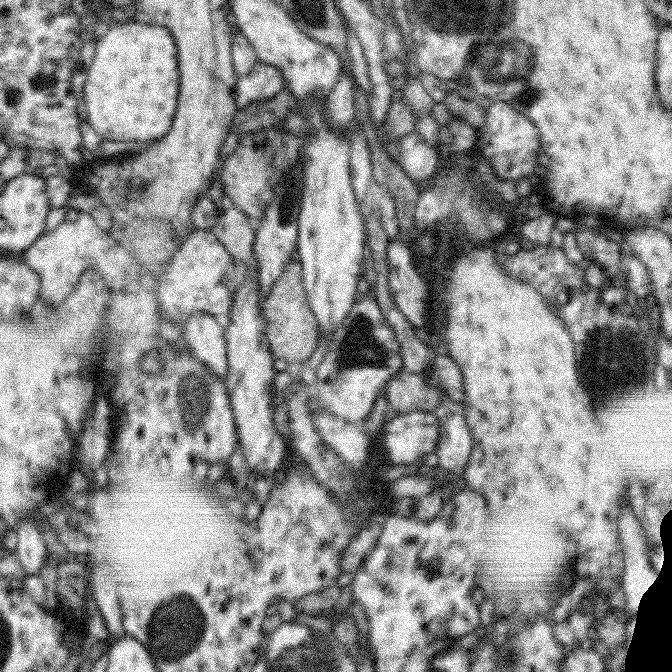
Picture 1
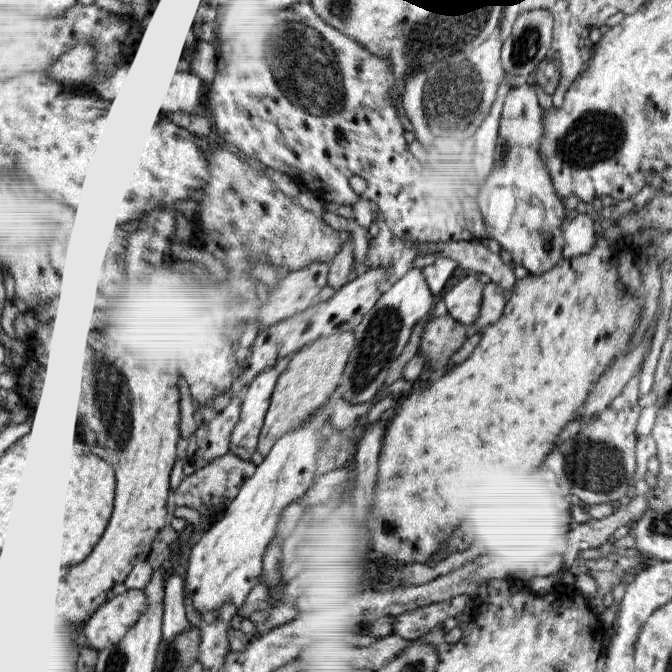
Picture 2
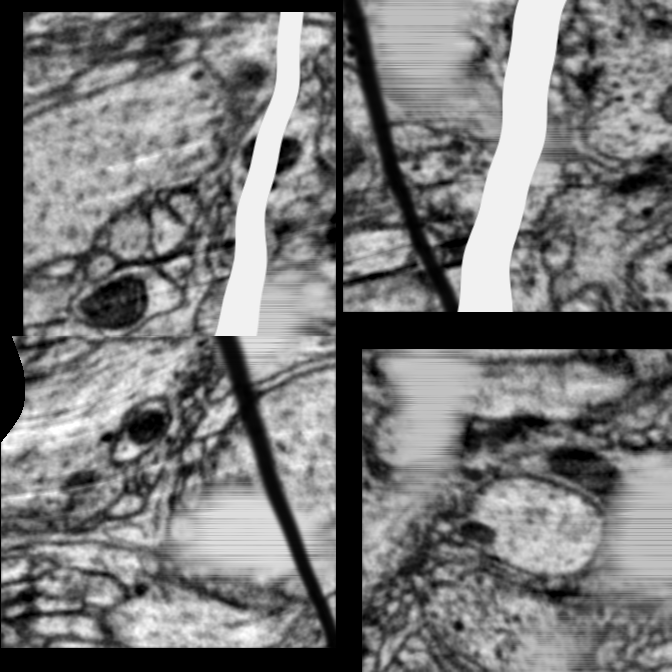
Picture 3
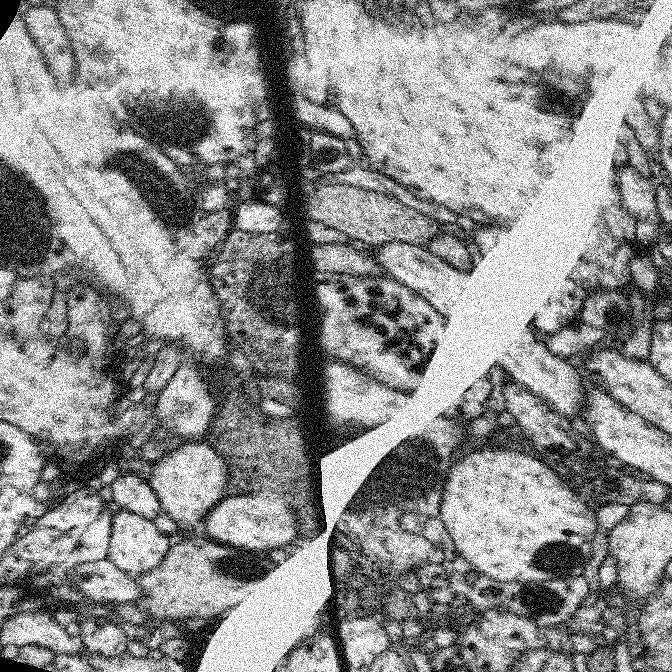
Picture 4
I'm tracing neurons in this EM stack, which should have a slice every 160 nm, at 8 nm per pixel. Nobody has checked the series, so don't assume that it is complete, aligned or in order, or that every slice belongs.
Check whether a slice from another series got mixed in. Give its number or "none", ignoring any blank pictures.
none

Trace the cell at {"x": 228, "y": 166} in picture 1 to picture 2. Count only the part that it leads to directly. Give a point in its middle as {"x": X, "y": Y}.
{"x": 210, "y": 491}

